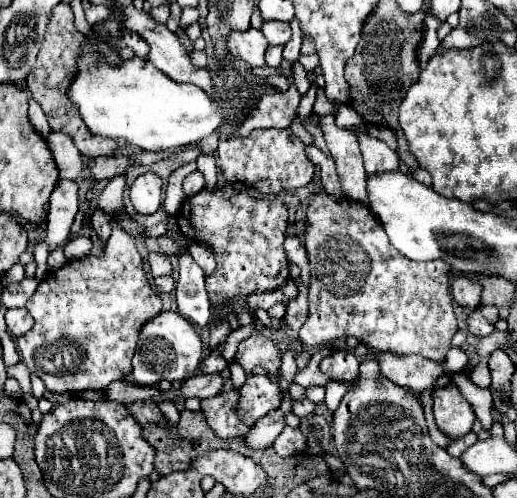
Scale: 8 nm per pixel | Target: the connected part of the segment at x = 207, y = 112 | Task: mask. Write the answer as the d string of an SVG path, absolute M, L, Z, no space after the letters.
M88 40L78 66L80 72L70 84L70 100L78 106L88 130L92 134L128 140L146 152L178 150L188 144L198 144L220 126L234 126L244 120L260 96L252 84L242 82L234 92L230 88L218 88L210 98L200 86L178 84L140 56L122 60L118 68L110 68L104 54L96 48L96 40Z

